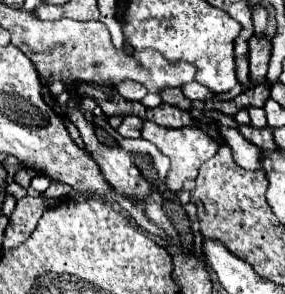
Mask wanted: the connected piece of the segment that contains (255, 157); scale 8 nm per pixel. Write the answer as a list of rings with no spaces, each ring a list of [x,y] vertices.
[[[218,126],[226,146],[232,148],[234,160],[238,166],[246,168],[246,170],[258,170],[262,166],[262,150],[258,146],[254,146],[252,142],[248,142],[238,130],[234,128],[224,128]]]

